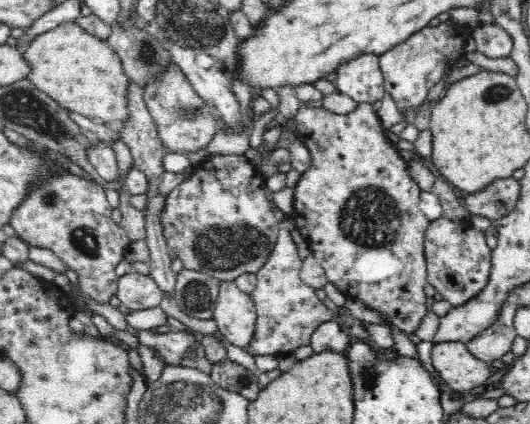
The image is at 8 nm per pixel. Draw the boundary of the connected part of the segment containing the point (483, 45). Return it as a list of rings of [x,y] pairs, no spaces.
[[[479,24],[471,32],[476,42],[476,50],[489,58],[510,56],[513,37],[499,24]]]

